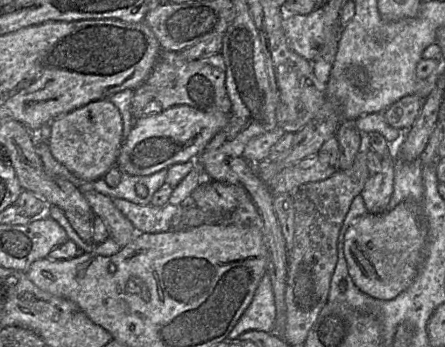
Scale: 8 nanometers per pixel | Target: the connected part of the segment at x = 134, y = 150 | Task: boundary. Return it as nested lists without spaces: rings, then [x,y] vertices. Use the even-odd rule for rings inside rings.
[[[178,105],[155,115],[134,118],[134,125],[119,150],[116,166],[122,173],[148,176],[174,164],[194,160],[228,122],[227,113],[205,112],[187,105]]]

